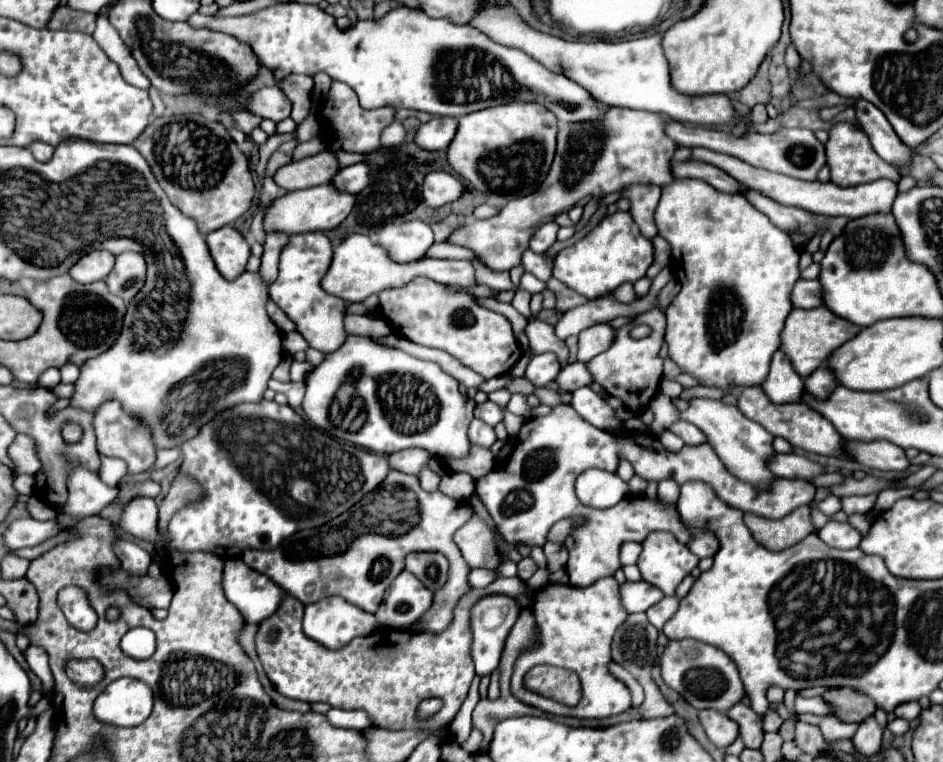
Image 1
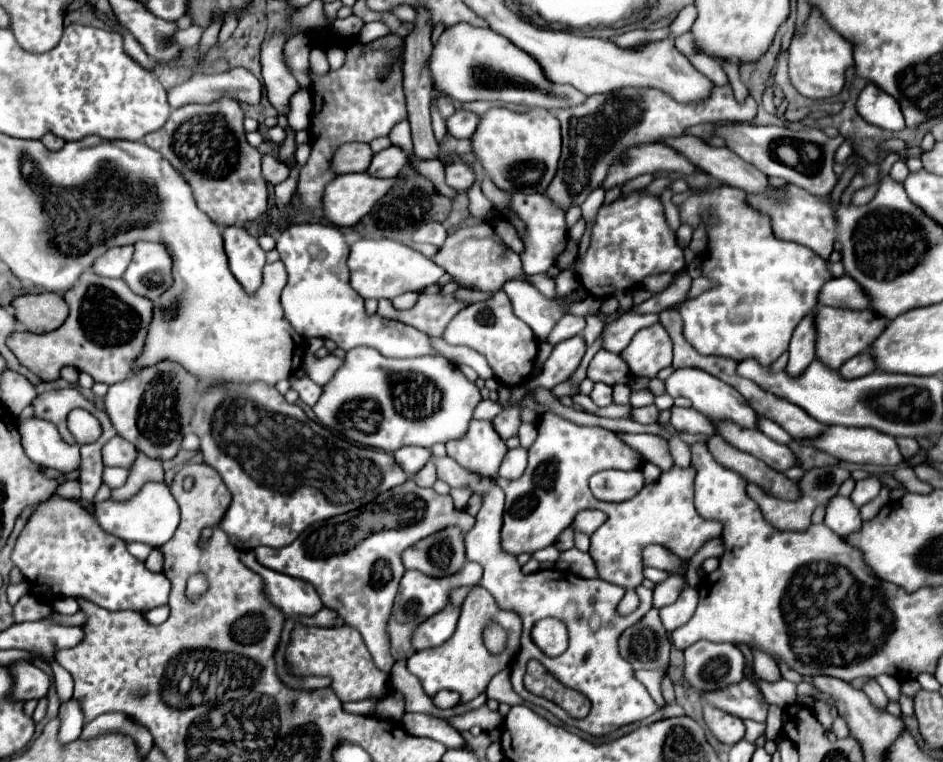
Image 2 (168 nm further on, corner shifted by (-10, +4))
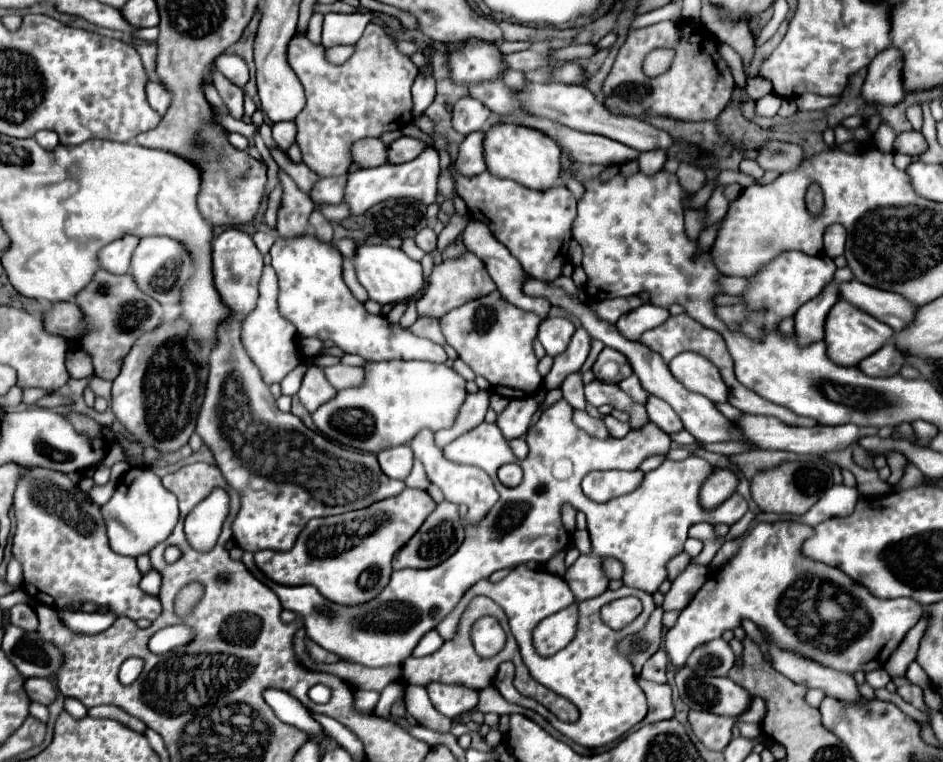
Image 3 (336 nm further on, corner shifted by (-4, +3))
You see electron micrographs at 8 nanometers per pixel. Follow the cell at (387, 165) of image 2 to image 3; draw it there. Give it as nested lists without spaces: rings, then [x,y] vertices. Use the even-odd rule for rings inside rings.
[[[402,136],[402,138],[394,140],[394,142],[388,146],[388,150],[386,150],[386,154],[388,154],[388,164],[404,164],[404,162],[410,162],[410,160],[414,160],[414,158],[420,154],[420,150],[424,150],[424,148],[426,148],[426,146],[424,146],[420,140]]]

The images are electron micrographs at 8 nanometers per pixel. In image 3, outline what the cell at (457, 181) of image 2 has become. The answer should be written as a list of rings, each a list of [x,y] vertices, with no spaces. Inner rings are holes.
[[[472,132],[464,138],[458,150],[458,158],[454,162],[458,174],[472,178],[486,170],[484,156],[482,156],[482,140],[484,140],[484,132]]]

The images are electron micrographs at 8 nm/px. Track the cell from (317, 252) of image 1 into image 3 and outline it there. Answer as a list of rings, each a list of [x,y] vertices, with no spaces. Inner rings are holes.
[[[312,234],[294,238],[276,238],[272,250],[272,268],[278,276],[278,308],[290,320],[300,336],[332,340],[342,352],[358,354],[364,360],[428,360],[446,362],[440,344],[414,336],[408,328],[388,322],[386,316],[370,314],[348,290],[342,280],[342,254],[332,242],[322,242]]]

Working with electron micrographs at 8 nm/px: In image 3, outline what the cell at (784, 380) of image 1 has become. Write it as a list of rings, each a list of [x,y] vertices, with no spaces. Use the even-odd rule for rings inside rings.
[[[830,284],[826,286],[826,290],[822,290],[822,294],[818,294],[816,298],[798,308],[794,316],[794,336],[798,338],[798,346],[806,348],[824,338],[826,314],[838,300],[838,288],[836,284]]]

